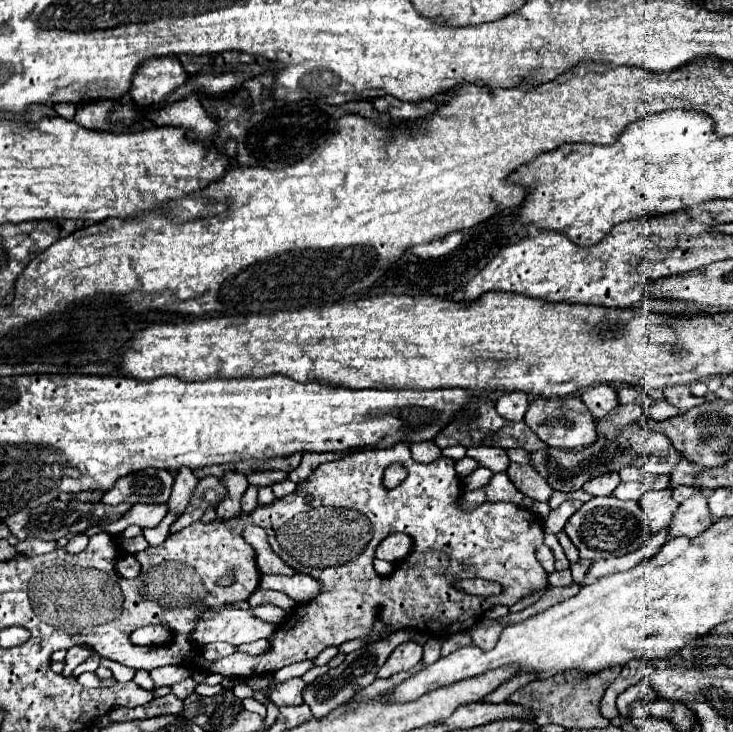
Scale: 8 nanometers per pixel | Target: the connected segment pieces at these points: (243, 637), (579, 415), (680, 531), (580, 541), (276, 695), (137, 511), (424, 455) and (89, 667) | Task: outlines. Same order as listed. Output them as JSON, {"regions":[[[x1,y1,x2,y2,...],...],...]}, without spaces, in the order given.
{"regions":[[[222,606,218,610,202,613,191,639,199,645,213,642,246,644,260,638,268,638,276,632,276,626,254,616,252,608,242,610,234,606]],[[536,398,524,416,524,422,538,434,542,442,558,448,582,448,596,440,596,422,580,398]],[[702,488,700,492,696,492,694,496,690,496,688,500,684,500,680,504,680,508,676,510,672,524,670,524,670,538,676,536,700,536,706,528,712,526,712,514,708,510,708,498,714,490]],[[614,496,608,498,592,498,586,502,564,526,564,532,574,542,574,546,580,550,580,558,588,560,600,560,610,556,624,556,630,554,642,544,650,540,650,532,644,520,644,512,638,502,632,500,618,500]],[[292,678,286,682,276,684,276,690,270,694,270,700,276,706,290,706,290,704,302,704,302,690,306,688,306,684,300,678]],[[134,504,132,510,126,512,126,516,122,516,120,520,108,524,104,530,108,534,120,534,132,524,136,524,140,528,154,528,162,522,166,512,168,512,166,504,158,504,158,506,156,504]],[[434,442,416,444,416,446,412,446,412,448,410,448,410,452,412,452,412,458,414,458,416,462,422,462,422,464,434,462,436,458,440,458,440,456,442,456,442,454,440,454,440,450,438,450,438,446,436,446]],[[94,652,88,660,84,660,82,664,78,664,78,666,74,668,72,676,78,676,78,674,82,674,82,672,94,672,94,670,98,668,98,660,100,660,100,656]]]}

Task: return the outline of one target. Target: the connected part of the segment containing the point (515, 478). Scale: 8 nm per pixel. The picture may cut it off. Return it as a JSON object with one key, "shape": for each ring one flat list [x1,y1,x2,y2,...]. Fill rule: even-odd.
{"shape":[[510,462,506,474,510,476,512,484,528,498,547,503,554,490,548,485,542,476,530,466,530,464,516,464]]}

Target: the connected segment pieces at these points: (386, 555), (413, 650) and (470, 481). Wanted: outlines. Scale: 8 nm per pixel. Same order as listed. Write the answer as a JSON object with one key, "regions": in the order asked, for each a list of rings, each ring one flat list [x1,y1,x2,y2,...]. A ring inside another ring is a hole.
{"regions":[[[390,534,378,546,376,558,398,564,410,554,410,550,412,550,412,538,408,534]],[[404,642,404,644,400,644,390,654,390,658,386,660,386,664,378,670,378,678,390,678,396,672,410,670,410,668,414,668,421,660,422,646,416,644,416,642]],[[478,468,478,470,474,470,468,478,464,478,464,490,476,490,476,488,484,488,484,486,488,486,488,482,490,482,490,478,492,478,494,474,488,470,488,468]]]}

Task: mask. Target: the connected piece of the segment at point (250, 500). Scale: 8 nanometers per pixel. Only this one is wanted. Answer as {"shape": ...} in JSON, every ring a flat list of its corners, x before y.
{"shape":[[250,486,242,498,242,512,252,512,254,508,258,508,258,490]]}

